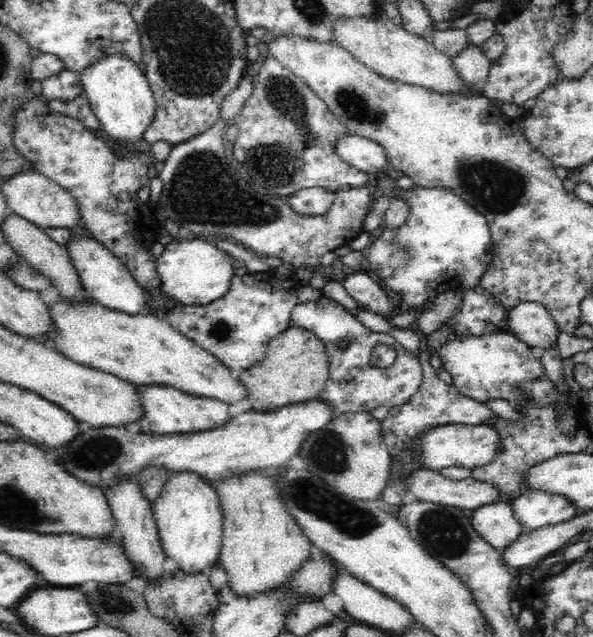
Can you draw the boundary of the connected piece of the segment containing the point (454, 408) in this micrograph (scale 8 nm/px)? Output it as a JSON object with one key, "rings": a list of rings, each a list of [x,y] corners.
{"rings":[[[426,348],[419,352],[420,360],[423,367],[423,380],[419,390],[409,399],[409,402],[398,407],[390,407],[387,416],[381,421],[381,430],[383,433],[384,443],[390,450],[390,460],[396,462],[398,469],[390,473],[389,480],[383,492],[381,492],[381,500],[379,505],[398,506],[401,508],[405,502],[411,499],[410,481],[415,472],[425,470],[423,461],[417,457],[415,448],[417,448],[417,440],[439,428],[448,424],[483,424],[491,422],[491,420],[502,420],[497,412],[493,412],[489,408],[486,401],[475,400],[473,397],[465,396],[460,393],[455,386],[447,384],[437,376],[435,368],[431,366],[431,357]]]}

